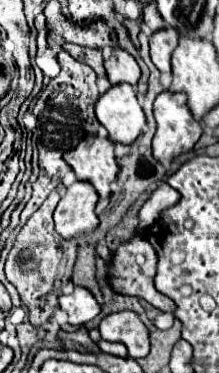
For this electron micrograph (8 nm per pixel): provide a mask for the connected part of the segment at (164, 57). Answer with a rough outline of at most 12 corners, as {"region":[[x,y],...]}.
{"region":[[177,29],[151,35],[151,61],[161,71],[161,83],[171,83],[171,51]]}

